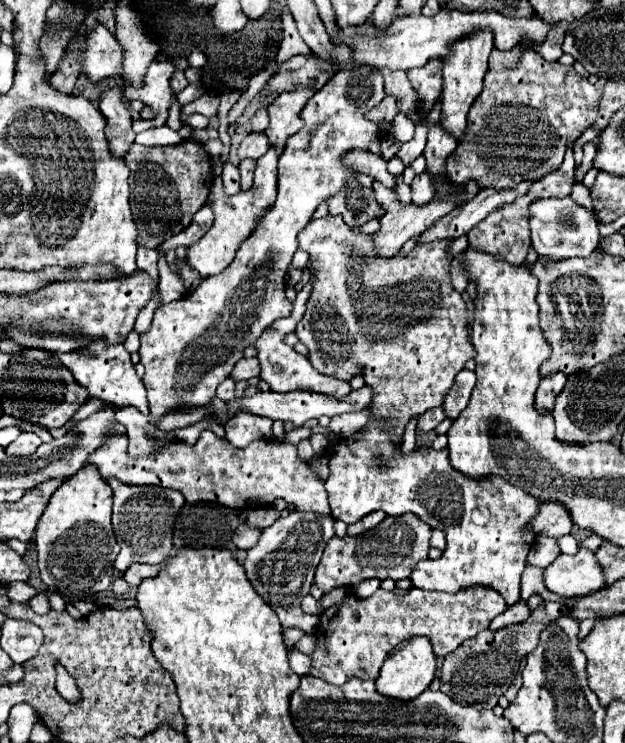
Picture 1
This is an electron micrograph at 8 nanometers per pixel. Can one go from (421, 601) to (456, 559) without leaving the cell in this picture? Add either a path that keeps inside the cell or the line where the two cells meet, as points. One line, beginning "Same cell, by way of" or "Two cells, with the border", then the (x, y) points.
Two cells, with the border (413, 587), (421, 588), (425, 591), (440, 591), (450, 594), (455, 594), (464, 588), (471, 588), (477, 585), (488, 587), (501, 594), (509, 607)

